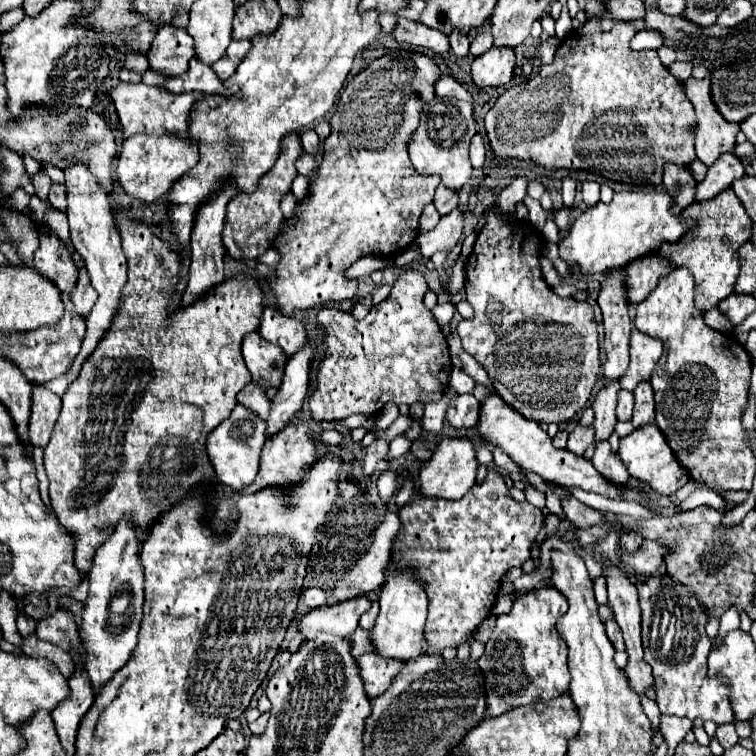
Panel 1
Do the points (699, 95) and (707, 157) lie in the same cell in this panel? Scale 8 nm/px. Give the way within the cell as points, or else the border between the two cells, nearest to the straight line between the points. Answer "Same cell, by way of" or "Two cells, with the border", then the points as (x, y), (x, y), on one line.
Same cell, by way of (709, 148)

